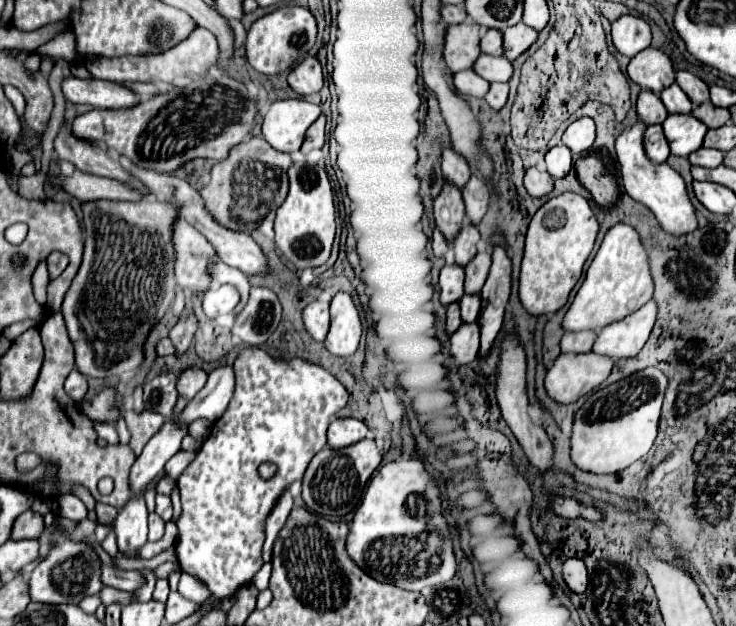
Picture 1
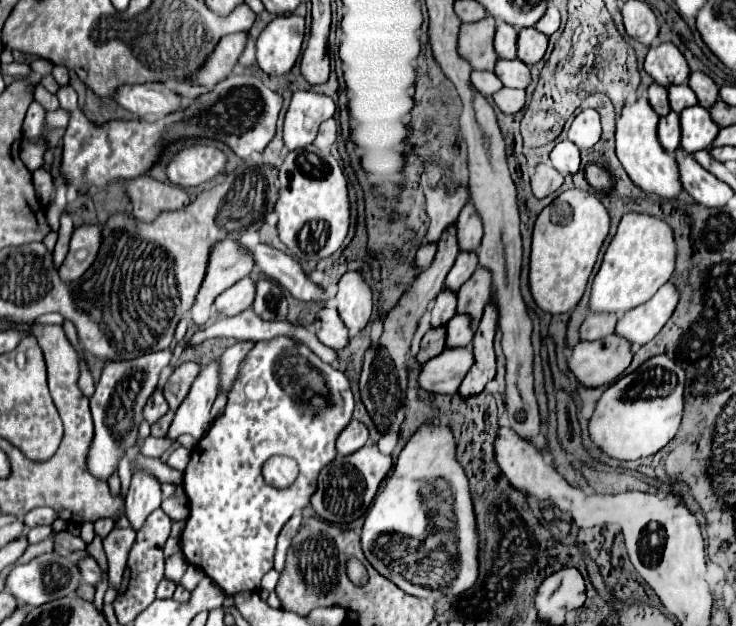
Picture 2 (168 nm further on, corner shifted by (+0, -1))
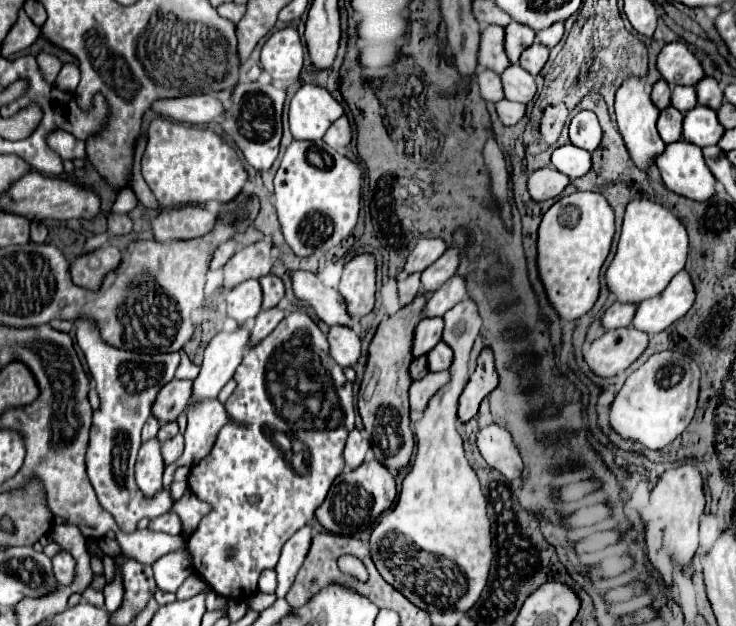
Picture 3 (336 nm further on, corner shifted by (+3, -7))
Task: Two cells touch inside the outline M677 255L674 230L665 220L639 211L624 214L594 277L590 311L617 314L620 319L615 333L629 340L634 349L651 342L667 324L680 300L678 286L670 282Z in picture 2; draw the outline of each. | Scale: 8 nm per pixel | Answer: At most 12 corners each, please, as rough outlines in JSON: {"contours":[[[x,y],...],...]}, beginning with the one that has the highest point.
{"contours":[[[624,214],[590,311],[622,317],[670,281],[674,230]],[[668,281],[625,312],[615,333],[634,349],[651,342],[679,300]]]}

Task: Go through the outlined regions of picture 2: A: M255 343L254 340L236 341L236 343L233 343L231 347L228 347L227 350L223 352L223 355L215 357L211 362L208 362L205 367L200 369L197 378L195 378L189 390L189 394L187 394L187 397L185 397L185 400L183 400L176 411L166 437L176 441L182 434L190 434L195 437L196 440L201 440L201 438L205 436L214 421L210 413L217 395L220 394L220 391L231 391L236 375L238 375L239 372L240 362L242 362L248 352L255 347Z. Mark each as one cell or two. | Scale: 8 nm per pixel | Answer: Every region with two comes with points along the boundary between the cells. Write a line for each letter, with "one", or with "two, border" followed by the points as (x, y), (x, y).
A: two, border (220, 357), (219, 374), (220, 390)

